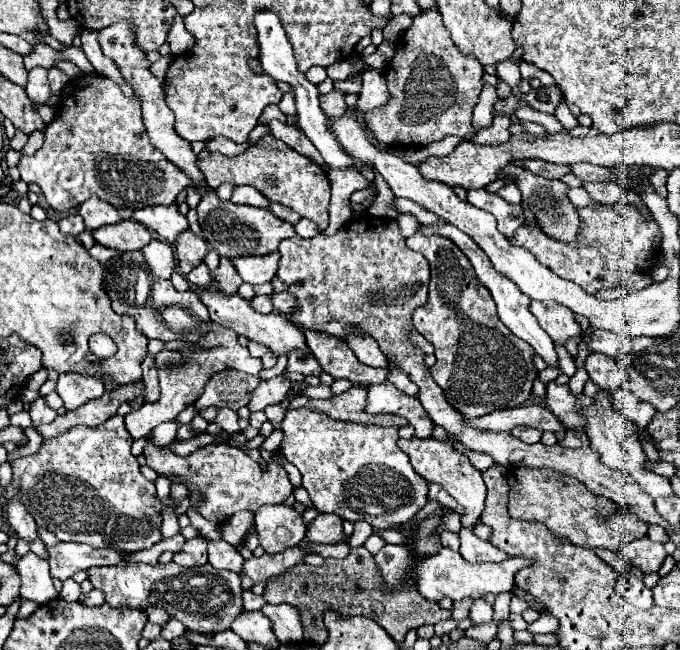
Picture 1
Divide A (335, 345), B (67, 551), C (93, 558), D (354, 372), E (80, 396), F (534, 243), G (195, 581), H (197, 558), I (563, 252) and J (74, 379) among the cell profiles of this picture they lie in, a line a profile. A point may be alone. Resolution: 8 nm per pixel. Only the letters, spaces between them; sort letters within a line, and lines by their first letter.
A D
B C
E J
F I
G
H

